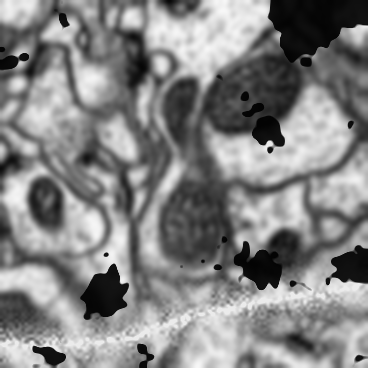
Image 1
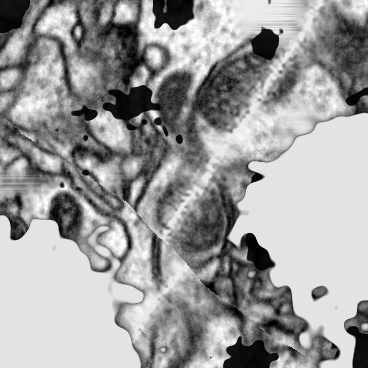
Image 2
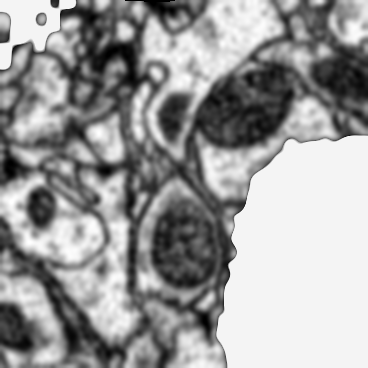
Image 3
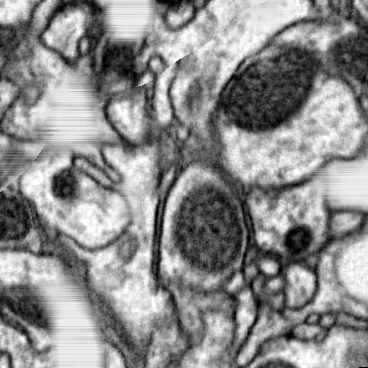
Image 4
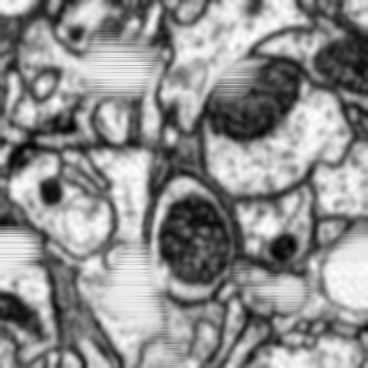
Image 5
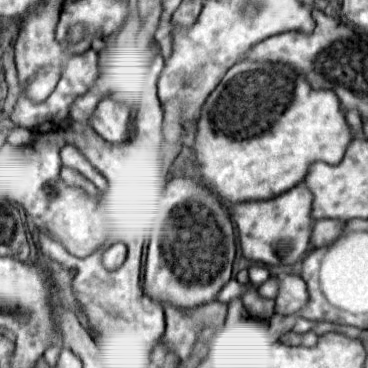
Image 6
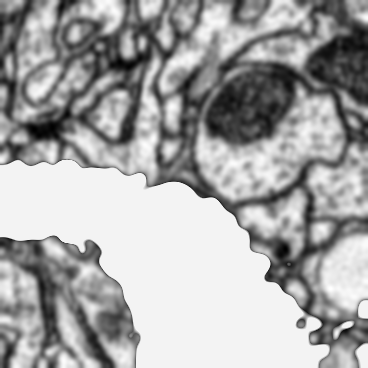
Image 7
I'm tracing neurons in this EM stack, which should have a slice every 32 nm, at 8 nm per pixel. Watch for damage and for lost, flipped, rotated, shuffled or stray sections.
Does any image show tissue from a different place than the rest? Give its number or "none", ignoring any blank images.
none

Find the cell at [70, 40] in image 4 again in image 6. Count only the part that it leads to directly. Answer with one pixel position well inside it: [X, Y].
[89, 5]

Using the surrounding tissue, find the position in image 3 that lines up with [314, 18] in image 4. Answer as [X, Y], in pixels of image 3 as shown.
[288, 38]

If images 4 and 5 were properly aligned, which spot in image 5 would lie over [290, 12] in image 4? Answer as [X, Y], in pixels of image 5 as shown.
[278, 19]

